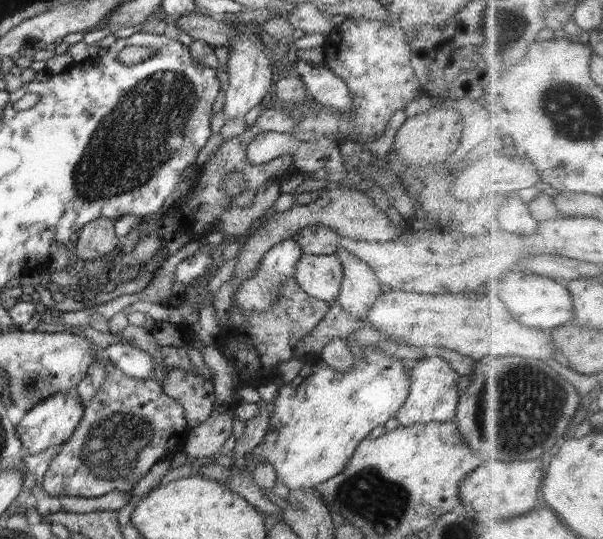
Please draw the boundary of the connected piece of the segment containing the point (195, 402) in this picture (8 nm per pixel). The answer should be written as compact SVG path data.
M172 367L169 368L169 374L160 385L166 395L172 396L172 399L175 399L184 408L189 430L204 423L204 420L214 413L215 396L212 379L207 380L198 374L187 374L186 370Z

